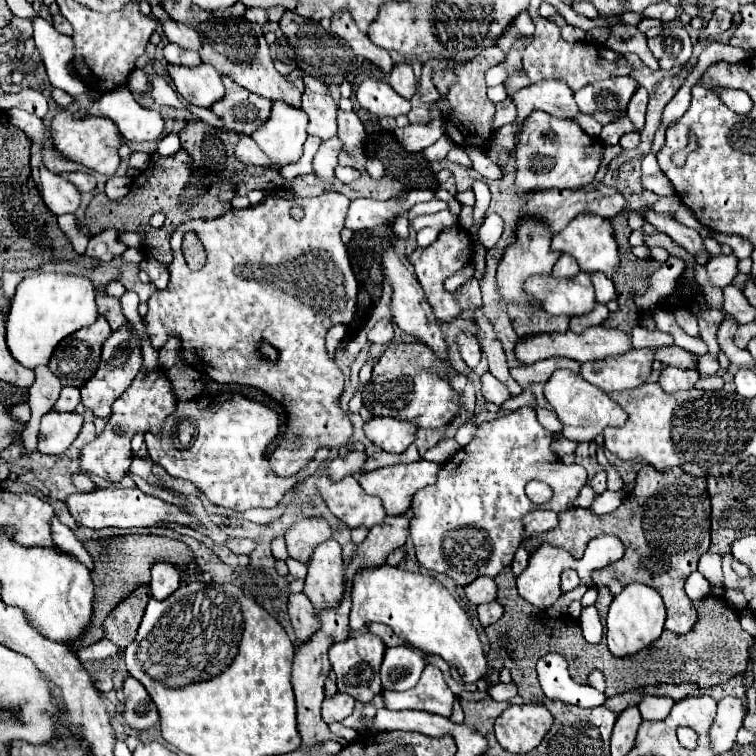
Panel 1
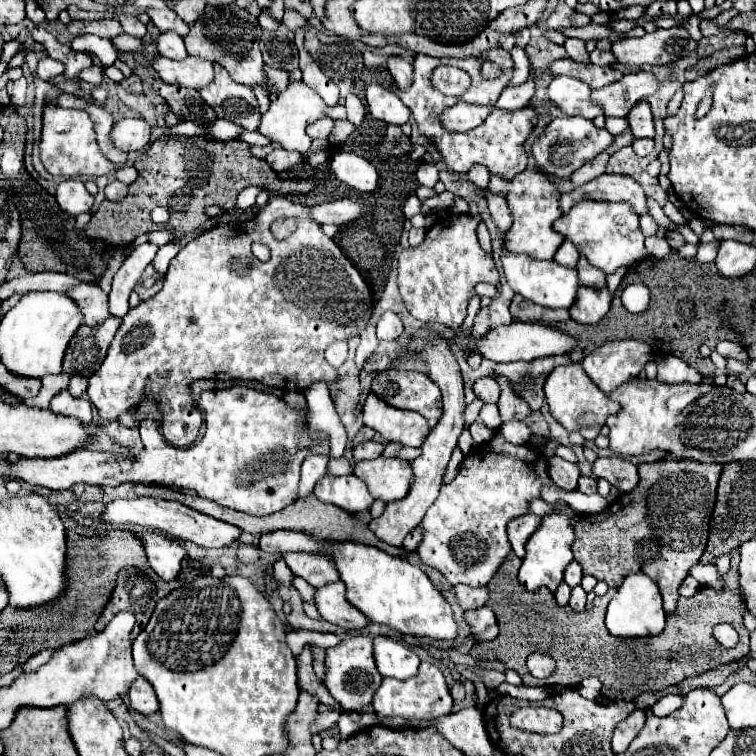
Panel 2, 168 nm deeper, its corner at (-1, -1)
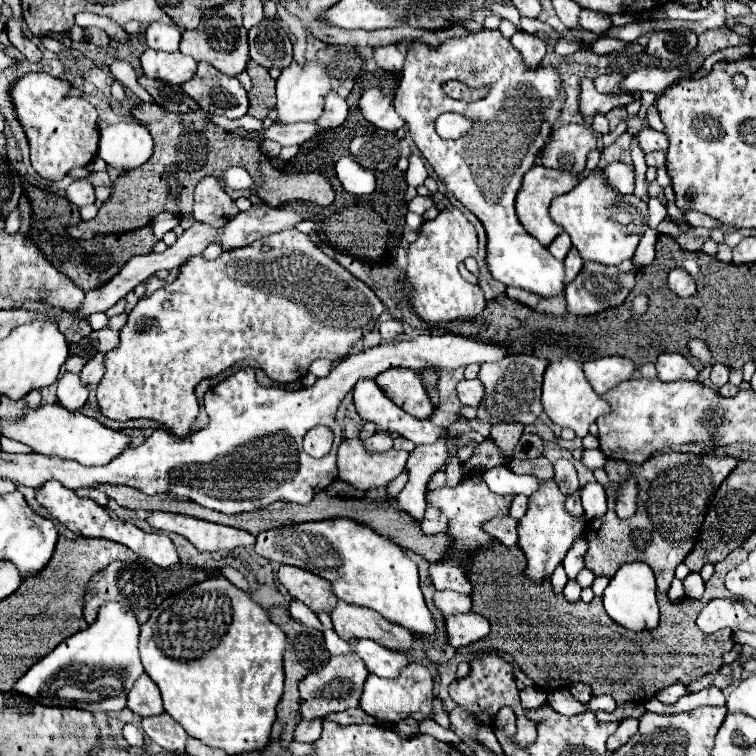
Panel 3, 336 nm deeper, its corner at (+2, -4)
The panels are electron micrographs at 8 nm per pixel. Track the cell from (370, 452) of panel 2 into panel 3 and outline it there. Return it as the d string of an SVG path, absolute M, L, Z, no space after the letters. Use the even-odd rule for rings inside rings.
M375 432L371 438L367 438L363 444L365 448L369 448L371 452L385 452L389 448L393 448L393 434L389 432Z

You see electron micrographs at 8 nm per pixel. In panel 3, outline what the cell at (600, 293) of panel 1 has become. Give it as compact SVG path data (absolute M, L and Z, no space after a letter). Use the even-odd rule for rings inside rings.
M577 248L569 250L569 256L563 260L563 264L565 264L565 284L569 284L579 274L579 270L583 268L583 258L579 256Z

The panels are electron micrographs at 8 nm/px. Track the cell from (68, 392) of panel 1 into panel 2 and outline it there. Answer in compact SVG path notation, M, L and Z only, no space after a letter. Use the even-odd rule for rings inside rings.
M74 375L70 379L68 393L72 393L72 397L82 397L86 393L86 387L88 387L88 379L86 377L80 377L80 375Z

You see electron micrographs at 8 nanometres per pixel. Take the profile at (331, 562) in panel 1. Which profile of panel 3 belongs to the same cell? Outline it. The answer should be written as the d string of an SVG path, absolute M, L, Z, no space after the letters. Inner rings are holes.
M339 602L337 608L331 612L331 618L335 632L343 640L369 638L393 652L407 652L415 640L411 632L405 632L405 628L397 628L397 624L389 624L379 612L373 612L369 608Z

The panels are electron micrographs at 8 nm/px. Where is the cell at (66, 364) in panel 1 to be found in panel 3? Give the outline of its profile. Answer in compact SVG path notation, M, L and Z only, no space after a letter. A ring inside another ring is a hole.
M119 314L109 318L109 324L103 330L91 332L87 338L83 338L79 344L71 344L71 356L89 356L93 358L97 352L107 354L119 344L119 332L127 322L127 314Z

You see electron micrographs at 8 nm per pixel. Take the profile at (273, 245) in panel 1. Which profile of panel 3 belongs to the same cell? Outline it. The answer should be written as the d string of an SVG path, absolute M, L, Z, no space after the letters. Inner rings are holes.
M281 230L269 236L263 236L261 240L255 240L251 246L245 248L237 248L231 252L223 252L217 260L207 262L201 256L191 258L191 262L187 266L179 268L177 276L177 287L174 291L167 288L159 288L155 290L151 296L141 298L135 308L129 314L127 324L121 330L121 344L117 348L113 348L111 352L107 352L107 362L105 362L105 376L97 388L97 402L101 412L111 418L111 420L133 420L133 418L149 418L155 420L163 426L167 426L167 430L171 430L175 436L187 436L191 432L191 424L199 412L197 400L193 398L193 390L195 386L203 380L203 378L211 378L217 376L219 372L227 370L231 364L245 360L245 358L253 358L271 380L279 382L279 384L287 384L287 382L295 382L299 376L303 376L309 370L309 364L317 358L327 358L327 360L341 360L349 354L349 350L357 344L357 340L361 340L367 332L371 332L375 328L377 318L385 312L383 302L375 296L375 292L363 284L359 278L355 278L353 274L349 274L345 268L341 268L339 262L335 262L333 258L325 256L311 240L309 236L301 234L299 230Z

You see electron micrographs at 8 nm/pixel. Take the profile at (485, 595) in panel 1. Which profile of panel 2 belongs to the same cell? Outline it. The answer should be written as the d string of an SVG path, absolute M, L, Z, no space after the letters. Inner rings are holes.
M456 585L454 587L456 597L464 609L478 609L486 605L488 601L488 589L486 587L468 587L468 585Z

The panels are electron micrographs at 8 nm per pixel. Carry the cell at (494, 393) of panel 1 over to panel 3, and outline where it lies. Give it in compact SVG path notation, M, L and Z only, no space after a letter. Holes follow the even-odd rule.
M477 378L475 380L461 380L457 384L457 398L461 400L461 404L477 408L481 404L481 400L483 400L483 386L481 386L481 382Z

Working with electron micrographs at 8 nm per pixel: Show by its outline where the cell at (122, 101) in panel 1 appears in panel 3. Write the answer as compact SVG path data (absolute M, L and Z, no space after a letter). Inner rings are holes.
M117 122L101 128L97 156L117 170L129 172L145 164L153 154L153 138L139 122Z

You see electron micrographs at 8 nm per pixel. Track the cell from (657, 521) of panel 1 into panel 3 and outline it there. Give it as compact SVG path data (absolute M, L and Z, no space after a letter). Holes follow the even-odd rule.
M661 452L653 458L649 458L647 462L643 462L641 466L631 466L627 462L609 458L603 468L605 468L609 480L615 482L615 486L619 486L623 480L627 480L627 476L637 478L639 504L637 504L637 512L631 518L621 520L615 514L615 496L611 496L607 514L603 518L589 522L589 532L587 532L589 550L585 554L585 566L589 570L593 570L595 576L609 576L611 578L613 572L617 572L627 562L645 562L655 572L657 592L659 594L667 592L671 586L677 564L681 564L685 560L685 556L689 554L689 550L693 550L693 546L695 546L695 540L697 540L699 528L705 520L705 512L709 508L711 498L715 496L721 482L733 472L733 468L739 462L741 462L741 458L733 458L733 456L709 456L709 454L685 454L685 452Z

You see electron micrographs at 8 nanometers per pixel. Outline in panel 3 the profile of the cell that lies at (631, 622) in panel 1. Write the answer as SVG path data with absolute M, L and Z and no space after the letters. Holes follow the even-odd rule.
M629 562L623 564L617 574L611 578L609 586L603 592L603 604L607 614L621 626L629 630L651 630L659 622L659 608L655 600L655 576L653 570L647 564L641 562Z

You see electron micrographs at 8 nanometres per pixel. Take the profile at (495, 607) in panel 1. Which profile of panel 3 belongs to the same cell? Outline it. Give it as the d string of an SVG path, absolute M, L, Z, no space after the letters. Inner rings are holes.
M467 612L461 616L447 616L445 632L449 646L459 648L485 638L489 634L489 622L475 612Z

